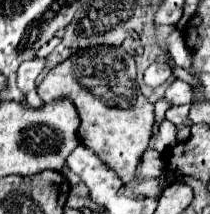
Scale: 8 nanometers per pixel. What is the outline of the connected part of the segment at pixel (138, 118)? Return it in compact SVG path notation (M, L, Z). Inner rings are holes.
M86 47L76 51L66 61L48 71L38 85L42 101L54 101L56 97L68 97L82 119L78 139L92 149L110 169L118 173L124 183L134 179L142 153L148 149L154 129L154 105L142 95L136 83L134 55L122 47Z

